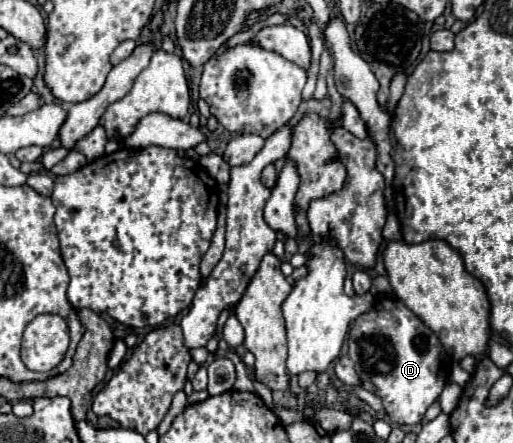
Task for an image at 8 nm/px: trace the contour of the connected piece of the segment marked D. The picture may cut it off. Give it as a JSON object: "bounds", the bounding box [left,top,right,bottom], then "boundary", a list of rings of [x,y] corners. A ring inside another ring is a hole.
{"bounds":[348,296,450,424],"boundary":[[[386,296],[376,306],[360,314],[348,334],[348,356],[354,362],[364,386],[382,400],[394,424],[418,424],[426,410],[440,398],[448,382],[450,358],[444,352],[436,332],[422,318],[406,308],[396,296]]]}

